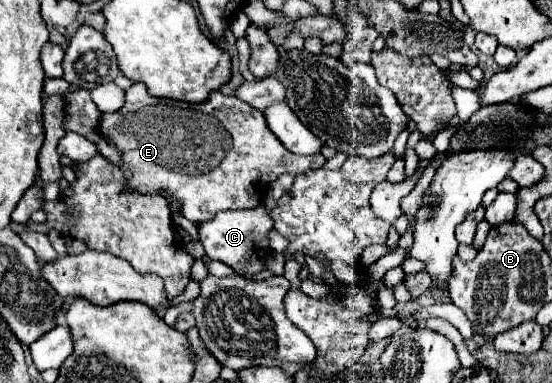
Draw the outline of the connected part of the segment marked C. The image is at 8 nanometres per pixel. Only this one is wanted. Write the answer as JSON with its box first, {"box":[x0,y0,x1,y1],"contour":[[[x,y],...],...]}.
{"box":[200,206,272,278],"contour":[[[256,206],[252,210],[226,210],[220,212],[208,224],[200,224],[200,242],[206,250],[206,256],[212,260],[220,260],[228,264],[236,274],[244,278],[252,278],[254,274],[266,270],[266,256],[268,256],[268,232],[272,230],[272,220],[264,206]]]}

